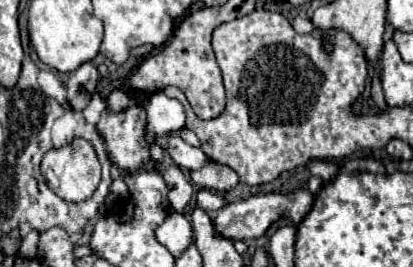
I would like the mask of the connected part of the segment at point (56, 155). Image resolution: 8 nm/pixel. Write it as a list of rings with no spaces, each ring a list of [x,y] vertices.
[[[73,139],[65,147],[49,149],[41,161],[41,171],[53,193],[57,193],[65,201],[75,201],[75,203],[91,197],[101,181],[101,163],[97,159],[93,145],[85,139]]]

